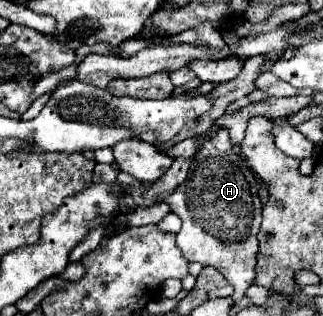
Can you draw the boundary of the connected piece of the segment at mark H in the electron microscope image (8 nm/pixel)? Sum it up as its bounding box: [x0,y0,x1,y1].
[165,129,263,299]

